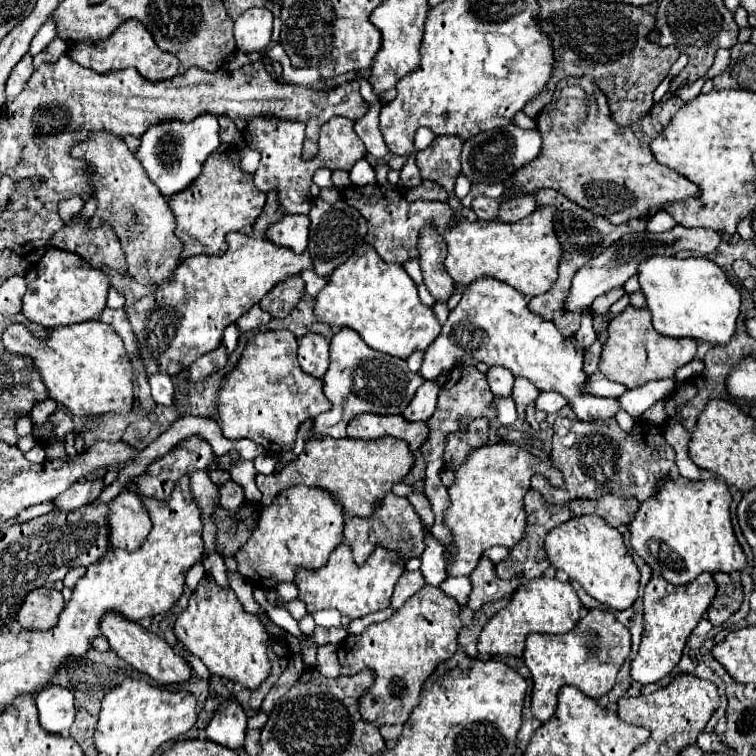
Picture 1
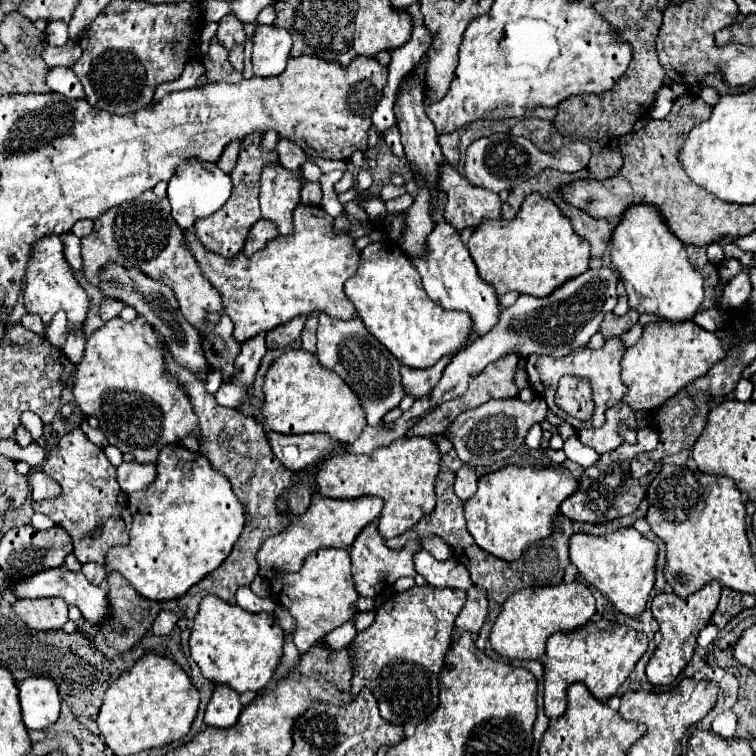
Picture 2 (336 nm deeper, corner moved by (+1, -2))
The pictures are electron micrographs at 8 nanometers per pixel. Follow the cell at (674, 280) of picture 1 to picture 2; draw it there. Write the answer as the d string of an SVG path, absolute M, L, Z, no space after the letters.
M632 204L626 208L612 232L612 264L628 292L632 310L644 314L658 314L668 322L692 320L698 312L704 290L702 274L690 264L686 244L682 244L664 222L662 212L652 204Z

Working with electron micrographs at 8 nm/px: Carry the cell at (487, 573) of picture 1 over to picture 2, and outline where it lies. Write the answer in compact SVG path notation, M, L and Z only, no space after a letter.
M470 588L466 594L468 594L466 604L456 618L456 636L460 636L462 632L478 634L484 624L486 614L488 614L488 600L486 600L484 590Z

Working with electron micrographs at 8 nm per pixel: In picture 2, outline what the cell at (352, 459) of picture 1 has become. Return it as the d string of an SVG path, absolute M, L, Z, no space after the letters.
M400 438L396 444L374 450L370 456L340 454L328 458L318 474L318 492L328 498L360 498L360 496L380 496L384 500L384 510L380 514L378 530L388 540L410 530L422 516L430 514L436 506L434 484L440 472L442 454L432 438Z

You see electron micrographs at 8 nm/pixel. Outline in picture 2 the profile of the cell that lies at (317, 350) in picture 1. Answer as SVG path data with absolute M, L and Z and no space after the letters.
M310 314L302 332L302 348L308 352L316 352L316 328L318 328L318 316Z

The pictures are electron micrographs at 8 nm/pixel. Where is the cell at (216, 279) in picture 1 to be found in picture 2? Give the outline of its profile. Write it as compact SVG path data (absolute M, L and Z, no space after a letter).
M298 204L294 208L294 232L290 236L278 236L268 246L254 256L246 258L242 252L234 258L222 258L204 248L204 244L192 234L186 236L186 246L194 254L202 274L220 292L224 307L224 314L230 316L234 322L234 338L242 344L244 340L268 332L280 324L294 320L296 316L308 316L314 312L326 312L332 318L350 320L356 318L356 308L344 294L344 282L354 276L360 262L360 250L354 246L354 238L350 234L336 234L334 232L334 218L326 214L320 206L304 206Z

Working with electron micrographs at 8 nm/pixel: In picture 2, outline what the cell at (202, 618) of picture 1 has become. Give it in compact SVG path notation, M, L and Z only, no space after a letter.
M216 596L202 598L190 634L190 654L200 666L204 678L228 684L238 694L266 688L282 660L282 644L284 632L272 614L252 614L240 606L226 604Z

